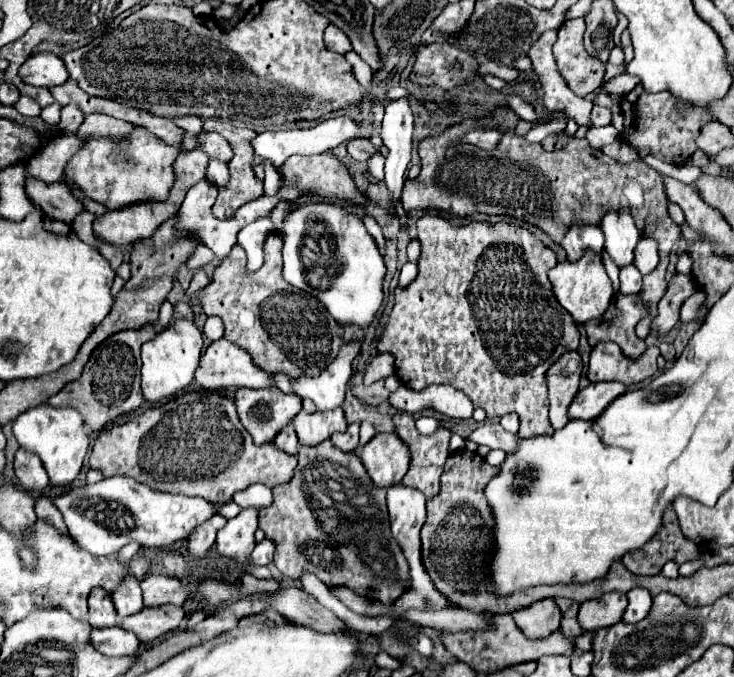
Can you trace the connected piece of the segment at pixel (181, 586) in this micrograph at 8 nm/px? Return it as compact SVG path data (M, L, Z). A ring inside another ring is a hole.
M150 574L148 578L144 578L140 582L140 588L144 592L144 606L150 608L164 604L182 606L190 596L190 588L182 580L158 574Z

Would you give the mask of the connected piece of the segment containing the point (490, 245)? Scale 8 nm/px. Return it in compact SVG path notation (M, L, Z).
M422 216L416 226L418 226L418 240L422 246L422 254L418 260L420 272L408 288L404 288L404 290L396 288L394 306L388 314L388 322L384 326L384 332L376 344L378 352L390 352L396 358L396 362L394 362L396 376L400 378L400 382L404 386L408 386L412 390L424 390L430 384L452 384L454 388L462 390L472 400L472 404L476 408L482 408L486 412L486 418L498 418L502 414L516 412L520 418L520 430L518 430L520 438L532 438L532 436L542 436L542 434L550 436L554 432L554 428L550 426L550 420L548 420L546 372L564 352L576 350L578 342L580 342L580 334L578 334L578 328L576 328L572 316L568 316L568 312L564 312L564 308L560 308L558 300L554 298L552 284L546 276L546 272L556 266L556 254L550 248L546 248L530 230L520 228L516 224L472 222L468 226L454 226L448 220L438 218L438 216Z

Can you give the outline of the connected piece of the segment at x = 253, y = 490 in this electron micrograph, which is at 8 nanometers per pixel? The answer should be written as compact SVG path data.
M254 484L248 486L242 492L236 492L236 496L232 498L240 508L248 508L248 506L256 506L256 510L266 508L272 504L272 490L266 484Z

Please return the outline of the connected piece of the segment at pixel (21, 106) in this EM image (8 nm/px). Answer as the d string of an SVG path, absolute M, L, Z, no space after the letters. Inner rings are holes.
M20 96L20 100L14 104L14 108L16 108L22 116L40 116L40 106L38 106L36 100L32 100L30 96Z

